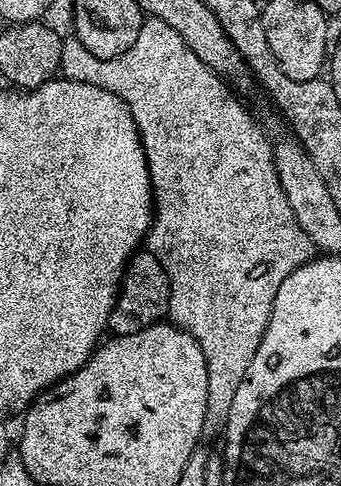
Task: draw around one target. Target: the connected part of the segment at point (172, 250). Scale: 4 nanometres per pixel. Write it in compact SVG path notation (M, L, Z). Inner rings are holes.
M143 19L136 42L124 54L107 60L96 58L77 38L67 39L62 46L60 72L67 80L88 82L116 94L130 108L142 139L144 167L150 172L152 219L144 244L164 266L164 274L168 274L169 319L190 332L200 350L204 350L208 366L209 431L225 433L236 386L245 378L264 330L270 325L276 290L280 290L280 282L294 268L308 259L307 253L302 253L302 228L294 221L292 206L284 198L274 169L269 141L262 137L245 106L226 89L227 81L200 62L184 38L163 20Z

